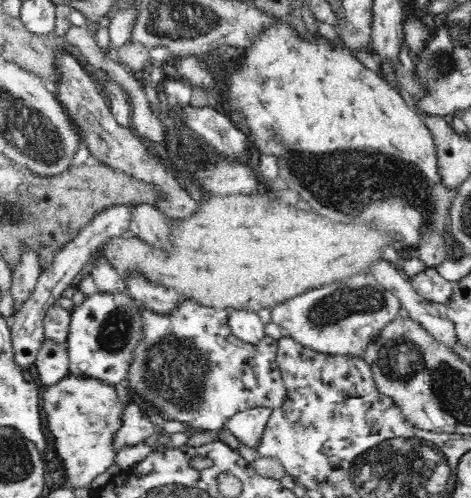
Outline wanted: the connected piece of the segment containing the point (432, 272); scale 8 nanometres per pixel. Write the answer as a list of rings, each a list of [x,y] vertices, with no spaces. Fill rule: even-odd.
[[[427,267],[423,272],[410,278],[416,292],[438,303],[450,303],[454,292],[453,283],[444,279],[434,268]]]

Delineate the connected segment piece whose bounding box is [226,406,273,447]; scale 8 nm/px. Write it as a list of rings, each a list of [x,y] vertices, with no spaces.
[[[252,406],[248,410],[233,414],[227,420],[226,428],[246,445],[256,447],[258,436],[262,434],[272,411],[272,408],[266,406]]]

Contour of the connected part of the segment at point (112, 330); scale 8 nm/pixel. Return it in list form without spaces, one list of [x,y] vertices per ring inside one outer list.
[[[97,290],[85,296],[82,304],[70,312],[67,349],[70,373],[80,372],[110,384],[129,385],[130,369],[135,363],[136,351],[145,342],[146,323],[140,302],[122,290],[102,292]]]

